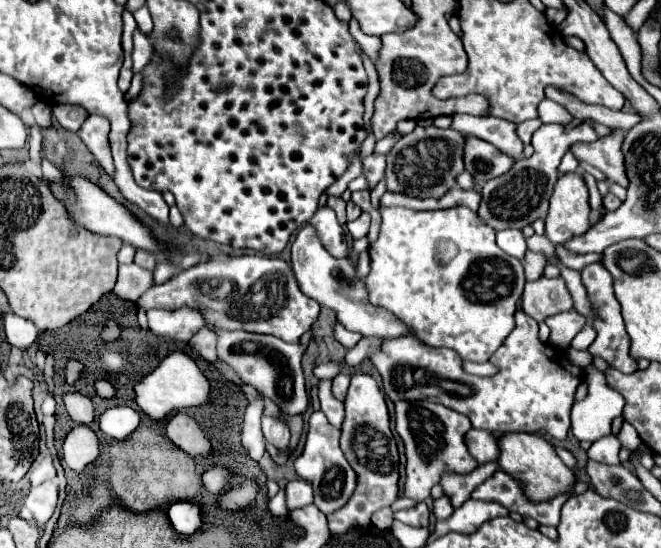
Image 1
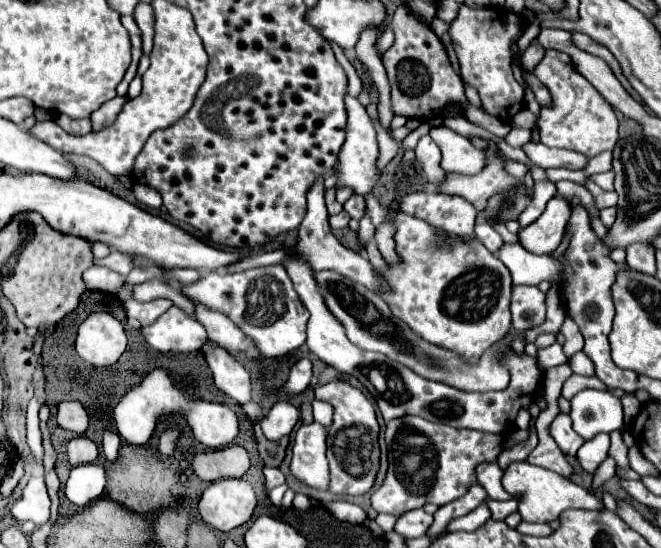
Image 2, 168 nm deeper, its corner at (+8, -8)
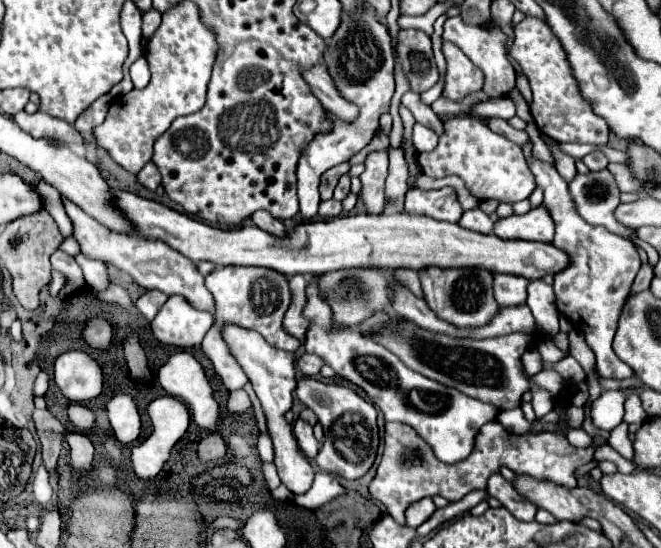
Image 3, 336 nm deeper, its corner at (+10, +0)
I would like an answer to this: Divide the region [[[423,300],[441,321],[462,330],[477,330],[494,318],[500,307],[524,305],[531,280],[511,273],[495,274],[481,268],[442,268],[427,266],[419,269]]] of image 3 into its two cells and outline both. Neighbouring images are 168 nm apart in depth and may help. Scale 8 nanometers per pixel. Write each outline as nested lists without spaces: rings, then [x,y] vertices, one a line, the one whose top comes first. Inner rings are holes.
[[[427,266],[419,269],[423,300],[441,321],[462,330],[477,330],[487,325],[500,308],[494,296],[494,276],[481,268],[442,268]]]
[[[511,273],[495,274],[494,296],[500,307],[524,305],[531,280]]]

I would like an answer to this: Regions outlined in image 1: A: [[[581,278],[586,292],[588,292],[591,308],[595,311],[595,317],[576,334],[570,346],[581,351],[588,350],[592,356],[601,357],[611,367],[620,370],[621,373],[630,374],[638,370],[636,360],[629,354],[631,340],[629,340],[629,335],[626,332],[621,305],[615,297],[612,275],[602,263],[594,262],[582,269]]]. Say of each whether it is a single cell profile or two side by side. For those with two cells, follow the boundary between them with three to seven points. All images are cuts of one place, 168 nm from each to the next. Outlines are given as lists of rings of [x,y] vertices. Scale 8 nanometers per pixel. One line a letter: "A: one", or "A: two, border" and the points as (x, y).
A: two, border (589, 321), (597, 334), (588, 346), (588, 349)

